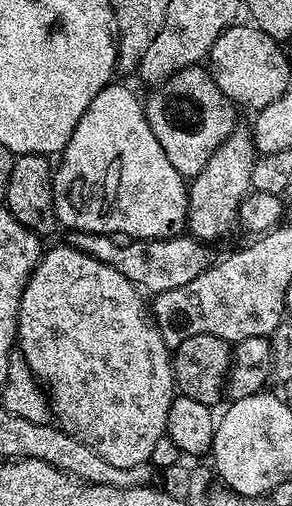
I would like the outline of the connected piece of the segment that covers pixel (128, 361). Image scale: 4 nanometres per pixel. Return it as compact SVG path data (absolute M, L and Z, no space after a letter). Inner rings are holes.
M61 243L57 249L52 249L49 253L47 250L41 256L36 270L26 283L24 294L20 300L20 313L16 317L16 341L18 342L19 356L28 365L28 370L32 372L33 377L39 379L46 386L55 424L74 439L86 443L86 447L98 451L98 455L102 455L102 459L106 459L106 463L114 463L114 467L134 467L151 462L154 446L158 444L158 439L162 439L166 435L168 412L174 396L172 359L168 344L162 339L159 329L156 328L155 320L150 316L149 306L140 296L142 296L141 290L133 281L126 279L126 275L122 275L114 267L72 248L67 243ZM80 285L88 285L88 302L81 309L79 305Z

